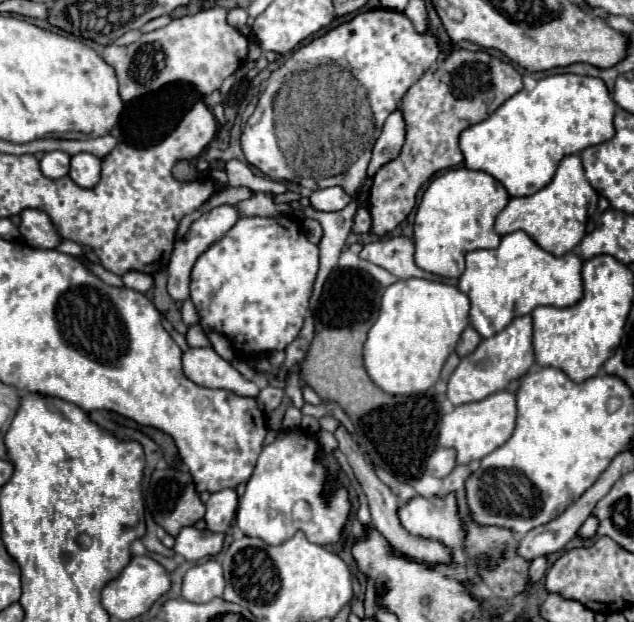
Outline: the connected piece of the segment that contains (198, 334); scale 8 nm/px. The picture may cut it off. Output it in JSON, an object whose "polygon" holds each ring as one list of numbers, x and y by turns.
{"polygon":[[198,324,188,328,186,342,188,342,188,346,208,346,208,338,204,336,204,332,202,332,202,328]]}

